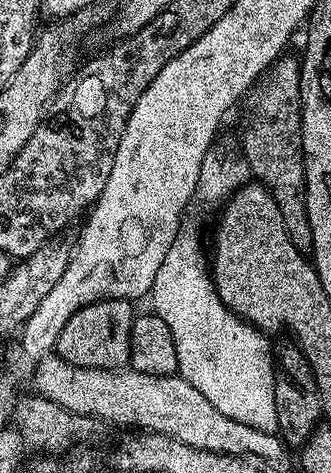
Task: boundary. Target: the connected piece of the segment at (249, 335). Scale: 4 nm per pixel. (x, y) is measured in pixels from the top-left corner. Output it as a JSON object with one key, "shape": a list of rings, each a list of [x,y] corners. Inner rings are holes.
{"shape":[[[214,144],[203,157],[198,184],[184,209],[178,234],[154,278],[150,301],[152,310],[166,321],[178,355],[177,373],[193,384],[206,400],[225,413],[230,420],[249,424],[260,431],[277,431],[277,413],[274,405],[275,359],[267,335],[252,323],[225,308],[218,297],[216,286],[207,270],[206,256],[198,236],[202,224],[213,217],[228,201],[230,195],[248,184],[251,170],[245,159]]]}

